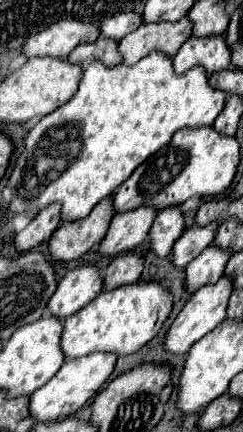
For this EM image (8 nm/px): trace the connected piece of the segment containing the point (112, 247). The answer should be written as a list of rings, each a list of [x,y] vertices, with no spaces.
[[[141,206],[141,210],[115,214],[107,236],[99,244],[99,252],[107,256],[115,256],[137,248],[147,238],[157,212],[159,210],[149,210],[149,206]]]

